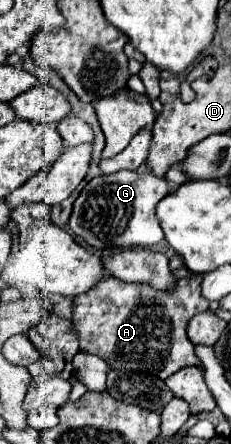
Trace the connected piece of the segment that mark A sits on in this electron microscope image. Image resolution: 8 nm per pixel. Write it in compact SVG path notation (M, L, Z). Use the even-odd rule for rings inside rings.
M105 277L95 291L75 297L73 323L79 331L81 351L101 357L111 369L139 369L167 379L187 365L199 365L199 359L193 353L193 343L187 339L187 323L193 315L207 309L209 301L201 295L199 277L179 279L173 293Z

